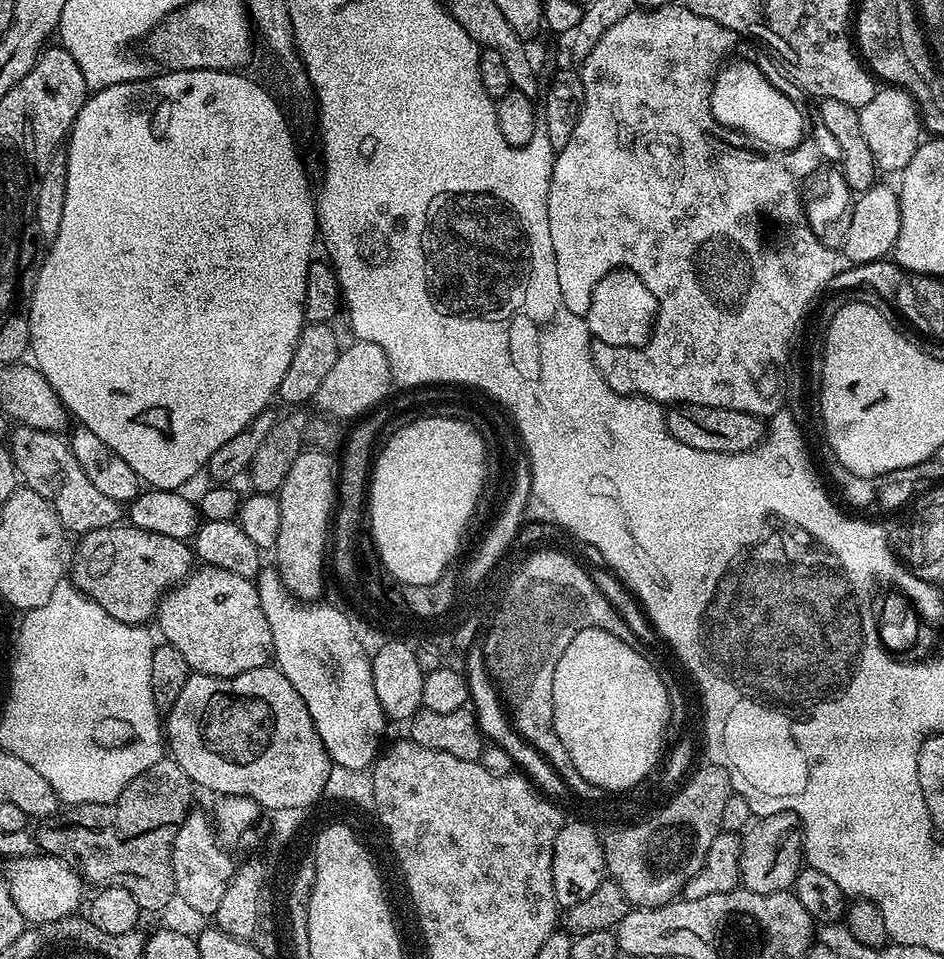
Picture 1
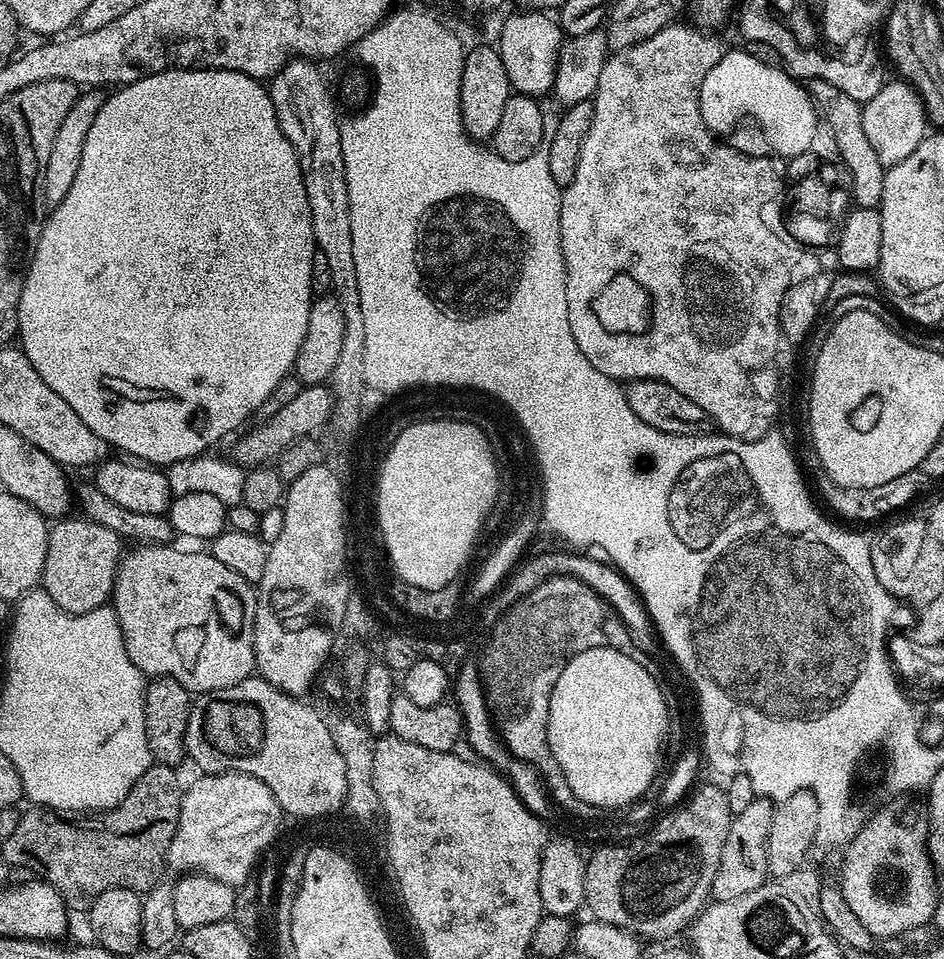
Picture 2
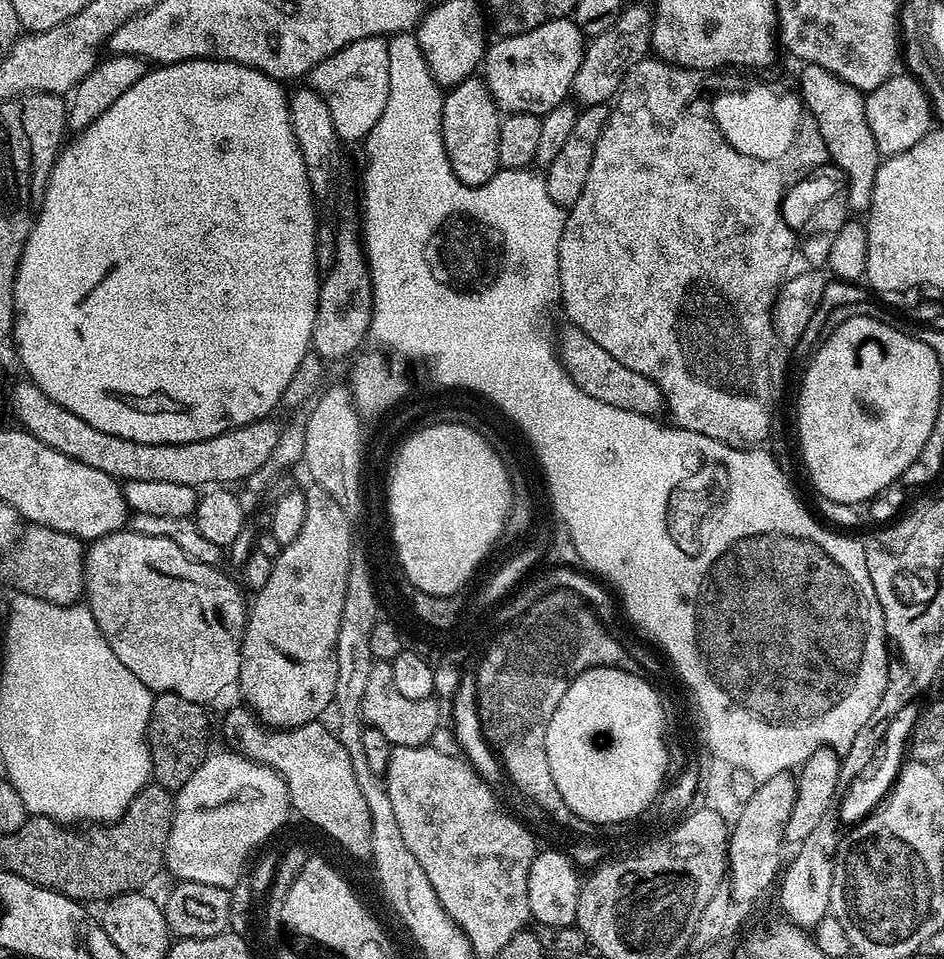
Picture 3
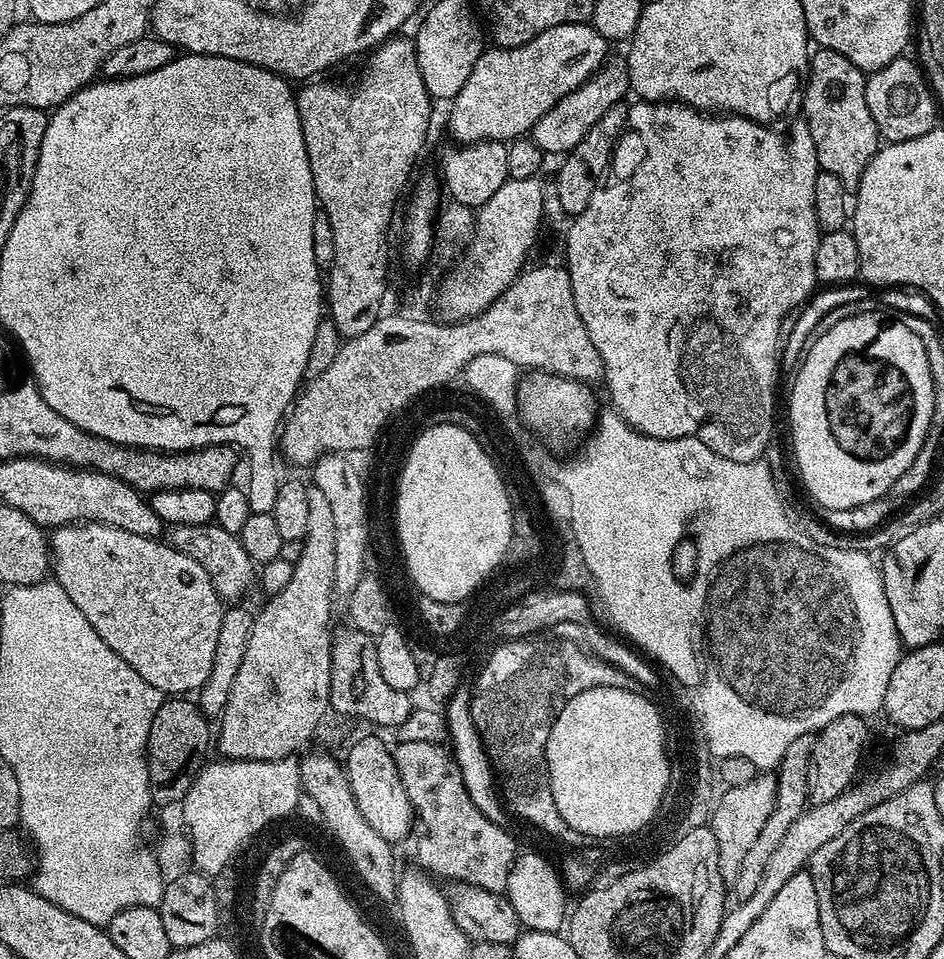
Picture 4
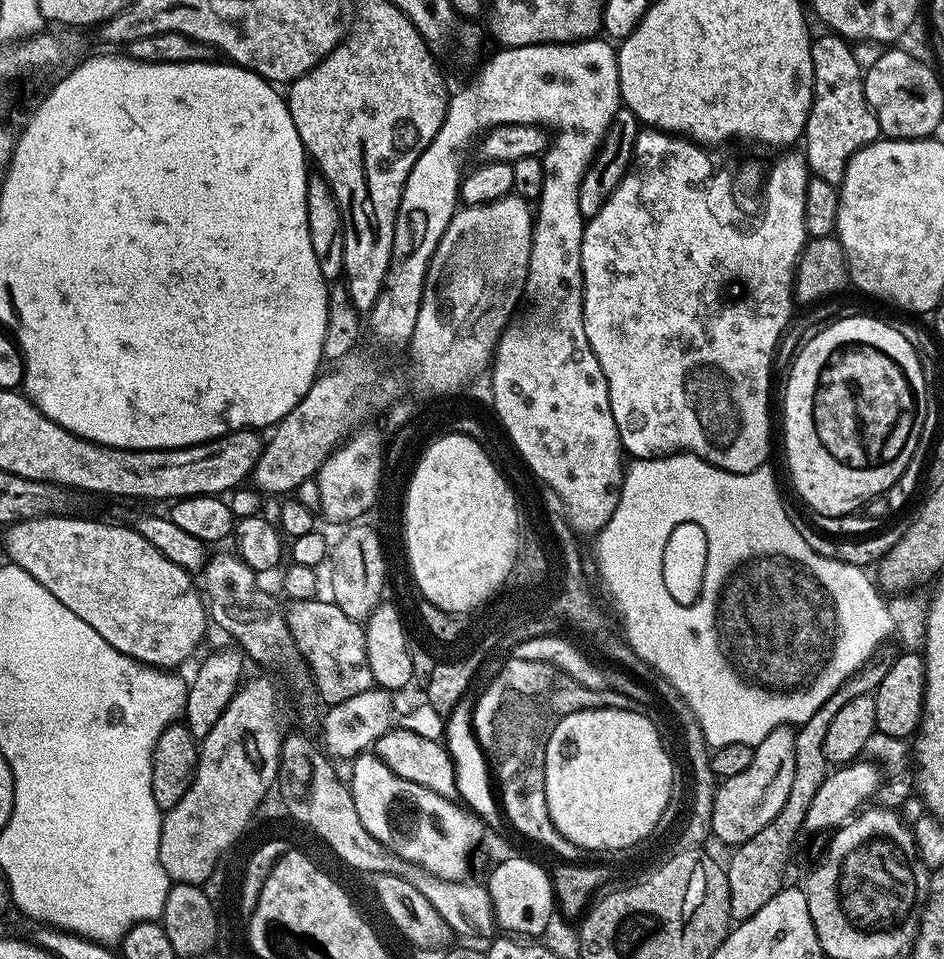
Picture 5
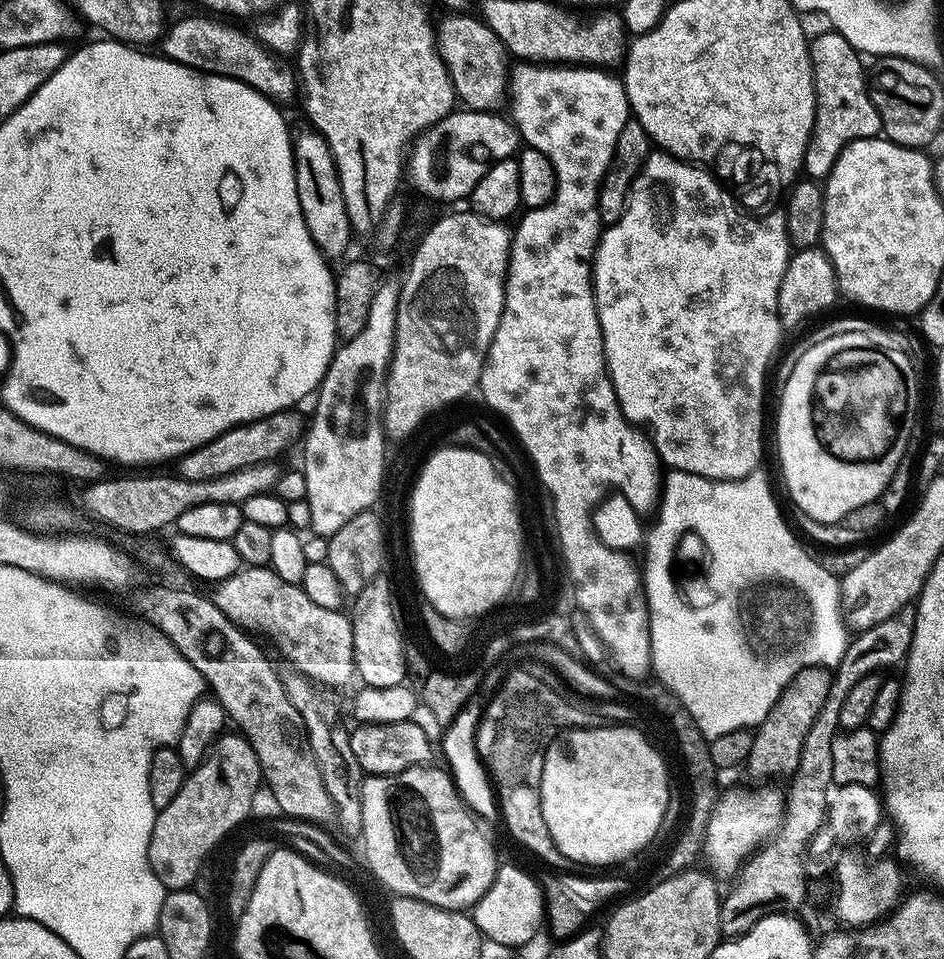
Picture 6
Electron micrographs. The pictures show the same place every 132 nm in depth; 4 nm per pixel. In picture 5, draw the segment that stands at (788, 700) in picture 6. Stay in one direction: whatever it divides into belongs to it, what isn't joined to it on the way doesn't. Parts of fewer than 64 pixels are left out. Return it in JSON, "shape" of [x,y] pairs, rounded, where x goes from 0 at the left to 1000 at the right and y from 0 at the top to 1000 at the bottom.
{"shape":[[[829,755],[816,761],[816,765],[798,779],[794,799],[790,799],[786,807],[769,809],[762,814],[754,846],[754,872],[757,875],[772,882],[788,880],[799,874],[807,861],[815,859],[828,840],[833,840],[837,820],[841,820],[842,773],[842,758]]]}

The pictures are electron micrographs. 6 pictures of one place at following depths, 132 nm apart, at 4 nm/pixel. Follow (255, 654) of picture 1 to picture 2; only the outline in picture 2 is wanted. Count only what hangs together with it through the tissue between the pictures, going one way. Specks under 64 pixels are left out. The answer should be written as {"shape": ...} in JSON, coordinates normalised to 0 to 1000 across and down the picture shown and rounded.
{"shape":[[[154,567],[151,569],[141,570],[141,576],[128,583],[127,589],[123,591],[123,606],[119,612],[119,624],[117,627],[118,633],[123,639],[127,656],[129,657],[129,665],[133,669],[133,680],[138,682],[138,690],[142,690],[142,694],[146,694],[146,699],[153,702],[154,706],[164,707],[166,705],[179,705],[189,711],[193,711],[193,715],[197,715],[197,719],[204,724],[215,724],[218,722],[226,722],[227,719],[239,719],[239,715],[252,715],[252,711],[256,711],[263,705],[271,701],[271,687],[269,686],[269,649],[271,648],[271,613],[263,608],[261,603],[256,603],[252,599],[248,599],[248,594],[243,594],[242,591],[235,590],[235,586],[231,586],[231,582],[225,580],[224,575],[216,574],[216,576],[194,576],[188,569],[179,569],[177,567]]]}

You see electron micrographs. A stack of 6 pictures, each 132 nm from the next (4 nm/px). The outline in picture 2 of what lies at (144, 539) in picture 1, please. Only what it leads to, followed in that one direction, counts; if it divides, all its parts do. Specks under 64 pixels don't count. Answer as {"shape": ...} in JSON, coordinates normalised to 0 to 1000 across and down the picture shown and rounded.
{"shape":[[[64,540],[51,552],[51,572],[44,602],[44,616],[66,637],[86,642],[111,633],[118,627],[123,606],[123,591],[129,583],[129,564],[121,553],[104,548],[104,544],[82,540]]]}

